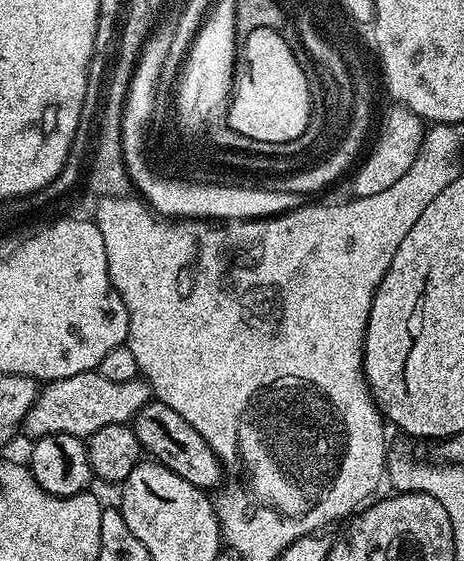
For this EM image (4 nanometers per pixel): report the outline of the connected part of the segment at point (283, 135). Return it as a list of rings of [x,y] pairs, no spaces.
[[[252,28],[241,40],[241,64],[243,73],[237,76],[233,95],[226,109],[227,126],[237,135],[248,136],[257,142],[285,143],[298,138],[306,130],[311,118],[311,92],[308,73],[303,73],[303,64],[294,57],[290,44],[282,32],[269,28]]]

